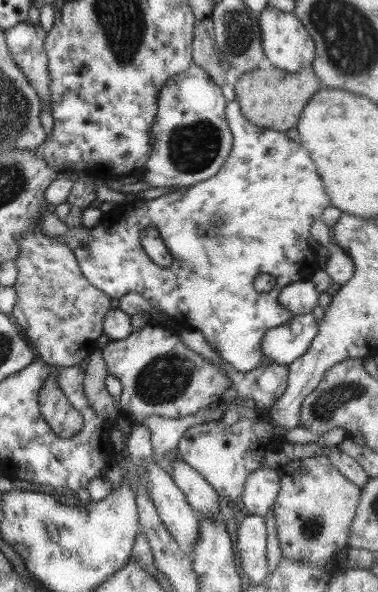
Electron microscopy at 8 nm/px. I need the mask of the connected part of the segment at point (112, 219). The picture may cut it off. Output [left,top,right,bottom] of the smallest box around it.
[39,100,330,372]

